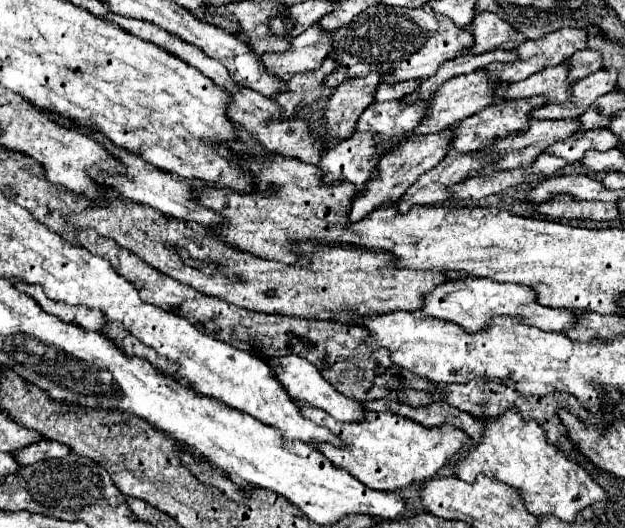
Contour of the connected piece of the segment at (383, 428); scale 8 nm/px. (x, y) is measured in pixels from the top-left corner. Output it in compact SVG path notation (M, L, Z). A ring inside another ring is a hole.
M303 405L303 415L307 419L315 421L317 425L323 425L331 429L339 439L343 439L345 447L337 449L329 443L321 443L317 449L331 459L337 467L347 469L353 477L357 477L363 485L379 491L395 491L409 487L413 483L423 485L429 479L433 479L449 459L459 455L463 447L469 445L467 433L453 425L437 425L437 427L425 427L421 423L415 423L413 419L395 415L395 413L367 413L367 423L341 423L335 421L325 411L319 411L317 407Z

